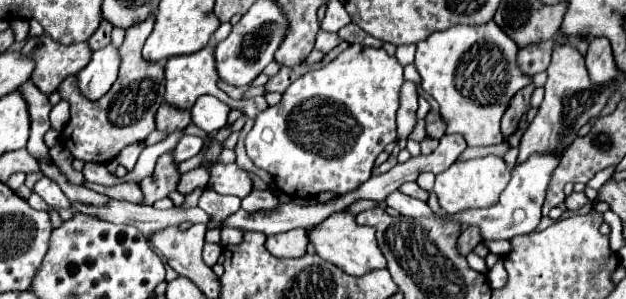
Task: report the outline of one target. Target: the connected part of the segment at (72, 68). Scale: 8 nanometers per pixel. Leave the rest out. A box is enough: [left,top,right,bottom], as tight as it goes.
[21,33,91,97]

